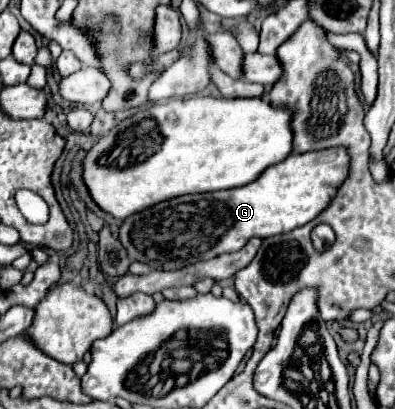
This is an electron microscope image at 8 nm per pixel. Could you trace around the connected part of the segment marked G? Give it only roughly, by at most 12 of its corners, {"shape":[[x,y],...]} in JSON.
{"shape":[[342,147],[130,215],[130,259],[174,271],[312,221]]}

